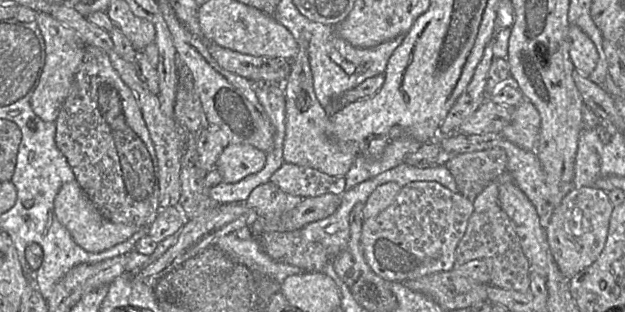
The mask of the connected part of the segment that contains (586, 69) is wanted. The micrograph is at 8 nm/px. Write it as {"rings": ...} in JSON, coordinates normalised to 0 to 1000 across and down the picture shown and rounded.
{"rings":[[[922,80],[910,93],[910,176],[920,228],[941,250],[952,224],[958,176],[944,119]]]}

